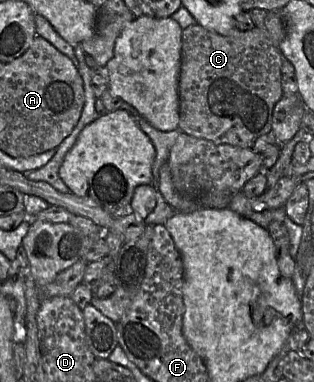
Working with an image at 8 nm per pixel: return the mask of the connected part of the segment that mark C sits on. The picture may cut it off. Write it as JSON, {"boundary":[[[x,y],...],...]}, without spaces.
{"boundary":[[[199,24],[182,30],[181,69],[179,76],[178,129],[190,136],[252,148],[262,135],[272,131],[272,115],[276,103],[284,95],[281,86],[282,54],[266,29],[255,26],[249,31],[221,35]]]}

